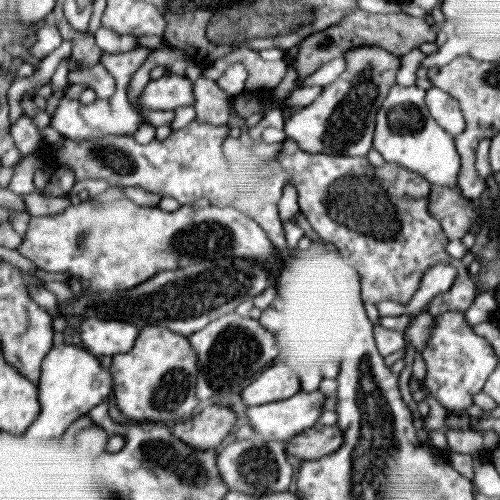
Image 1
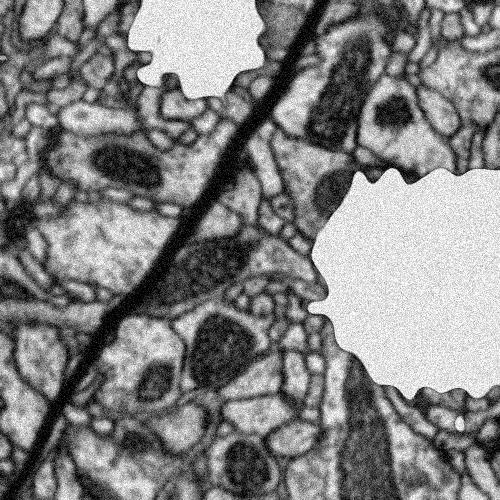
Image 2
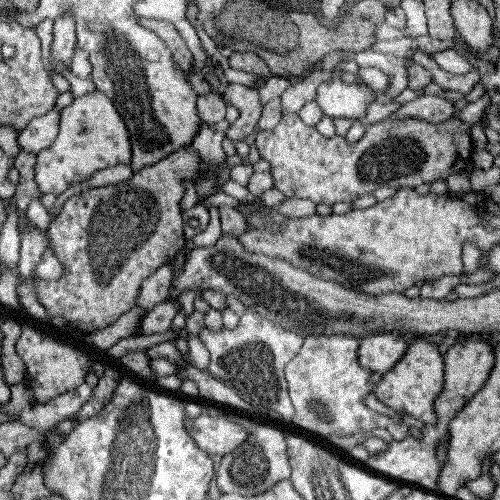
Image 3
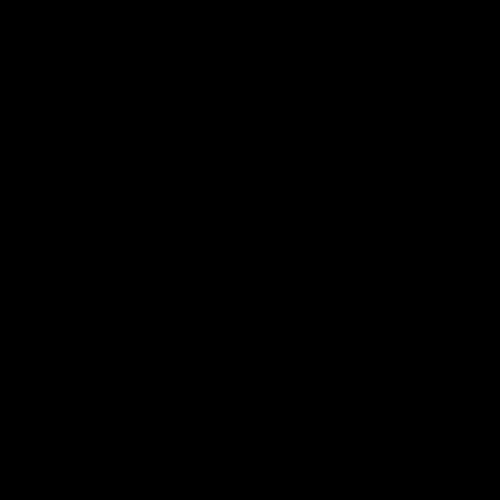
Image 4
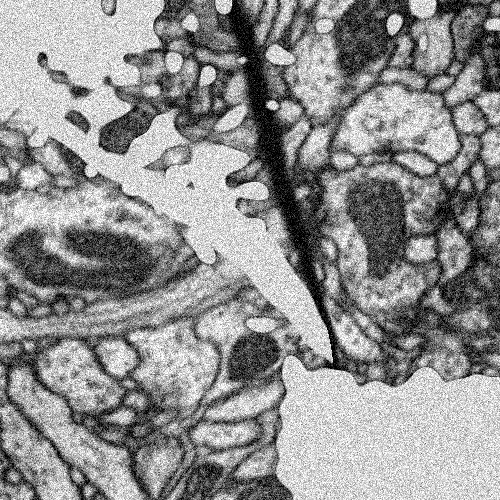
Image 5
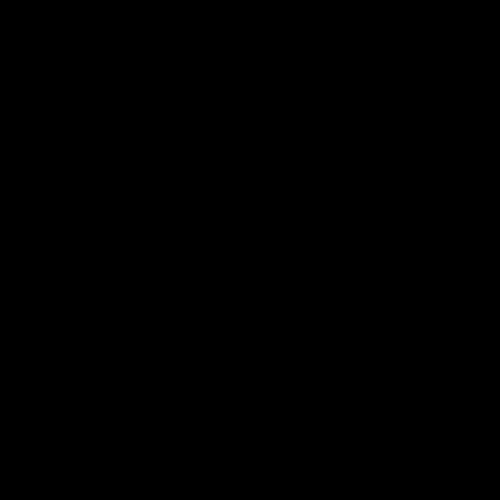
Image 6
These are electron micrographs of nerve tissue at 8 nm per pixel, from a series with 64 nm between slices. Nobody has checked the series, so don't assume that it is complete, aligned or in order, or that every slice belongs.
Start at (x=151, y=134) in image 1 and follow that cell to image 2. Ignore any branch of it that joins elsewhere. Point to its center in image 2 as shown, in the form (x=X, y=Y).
(x=160, y=140)

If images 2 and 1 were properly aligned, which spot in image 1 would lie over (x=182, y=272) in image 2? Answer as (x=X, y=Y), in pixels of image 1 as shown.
(x=203, y=283)

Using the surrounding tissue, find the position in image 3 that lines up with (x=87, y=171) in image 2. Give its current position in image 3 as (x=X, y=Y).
(x=422, y=169)

